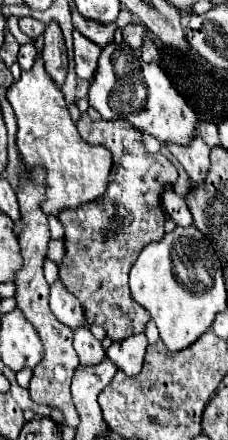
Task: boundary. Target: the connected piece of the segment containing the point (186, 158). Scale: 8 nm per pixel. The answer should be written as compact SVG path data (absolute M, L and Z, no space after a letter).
M199 133L195 135L193 143L189 143L189 147L179 147L177 143L167 143L167 147L177 157L177 161L185 167L193 183L205 179L209 169L209 145L201 139Z

